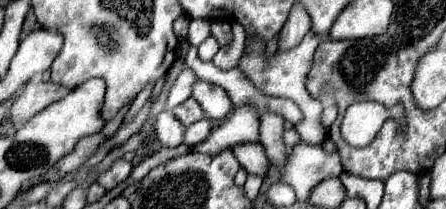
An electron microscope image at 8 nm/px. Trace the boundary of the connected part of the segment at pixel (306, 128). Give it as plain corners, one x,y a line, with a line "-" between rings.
308,32
306,38
302,40
302,44
294,50
288,50
284,52
282,56
280,54
274,54
270,62
264,60
264,48
266,44
258,38
254,40
246,40
246,52
238,64
238,68
244,70
244,74
254,82
254,86
268,94
268,96
280,96
280,98
290,98
298,104
302,114
304,114
304,120
302,124
298,124
294,129
302,136
302,142
306,144
322,144
326,140
326,128
320,124
320,114
322,114
322,104
320,100
314,100
306,88
304,88
304,82
306,82
306,74
310,70
310,60
312,60
312,54
314,54
314,48
320,44
320,40
324,40
326,36
318,36
314,32

